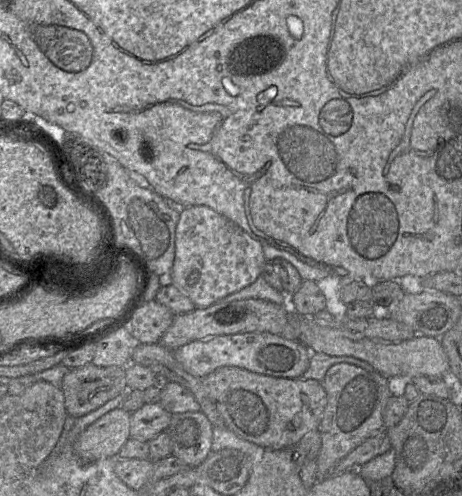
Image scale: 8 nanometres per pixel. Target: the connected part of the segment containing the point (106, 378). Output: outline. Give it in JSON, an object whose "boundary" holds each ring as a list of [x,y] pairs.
{"boundary":[[[91,362],[70,369],[63,377],[61,390],[67,414],[84,416],[128,391],[125,367],[99,367]]]}

